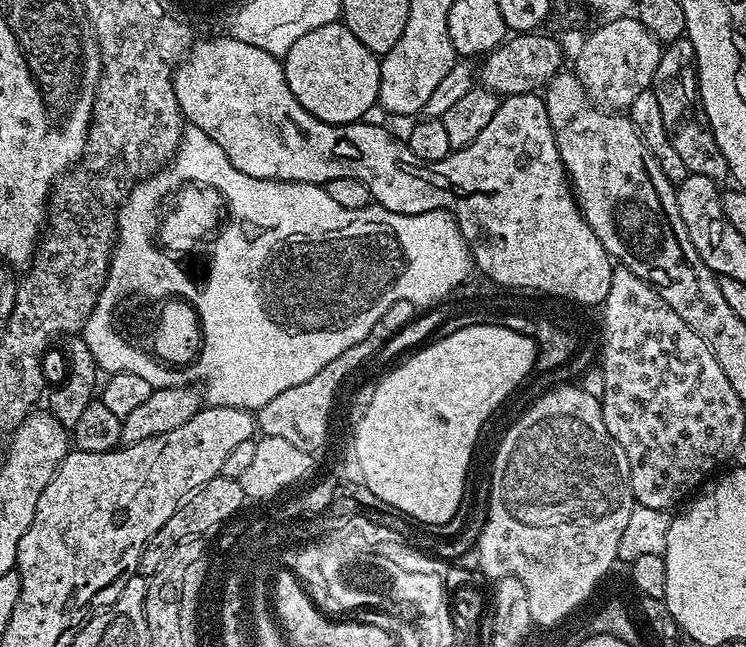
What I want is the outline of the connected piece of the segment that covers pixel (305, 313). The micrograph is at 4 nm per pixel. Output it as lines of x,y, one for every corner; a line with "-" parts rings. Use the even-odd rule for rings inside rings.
180,144
174,158
167,168
156,172
145,180
135,184
116,215
116,243
112,249
112,260
108,264
108,277
98,294
98,302
89,314
88,321
82,329
82,335
90,354
94,354
96,367
101,373
129,372
138,374
154,388
183,388
195,385
195,380
204,383
202,396
209,405
221,404
235,408
255,410
266,406
270,398
282,394
282,390
290,390
290,386
298,386
298,382
306,382
306,378
314,378
326,362
334,362
338,354
350,350
374,327
374,322
394,306
394,302
405,300
416,305
417,309
428,310
440,299
451,297
459,286
461,276
468,271
468,260
472,256
468,245
460,243
457,236
459,226
456,219
442,208
435,208
422,214
403,216
381,208
373,202
366,182
358,182
358,178
334,178
329,184
303,184
289,180
259,180
250,178
250,174
242,174
242,170
234,170
230,158
222,154
222,146
217,148
184,148
-
172,292
176,296
188,296
184,304
196,304
200,308
200,320
204,320
206,338
196,336
196,327
192,325
192,308
172,308
-
120,300
144,300
148,306
136,318
136,350
128,344
122,346
122,340
114,334
112,326
112,310

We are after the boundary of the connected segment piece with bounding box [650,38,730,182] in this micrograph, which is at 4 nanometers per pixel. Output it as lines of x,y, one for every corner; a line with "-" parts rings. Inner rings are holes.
687,38
667,41
660,53
658,70
654,70
651,92
658,98
658,106
662,110
662,126
666,126
666,134
670,138
670,146
680,155
686,170
694,174
702,174
702,178
710,178
717,182
729,179
730,173
726,154
718,150
718,142
714,138
714,130
706,118
706,110
700,101
700,79
696,77
696,55
694,46

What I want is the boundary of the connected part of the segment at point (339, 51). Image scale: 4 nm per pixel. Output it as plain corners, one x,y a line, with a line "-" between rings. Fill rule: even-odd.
342,22
318,26
294,42
282,58
286,82
298,102
314,118
327,124
360,122
367,109
378,100
380,60

